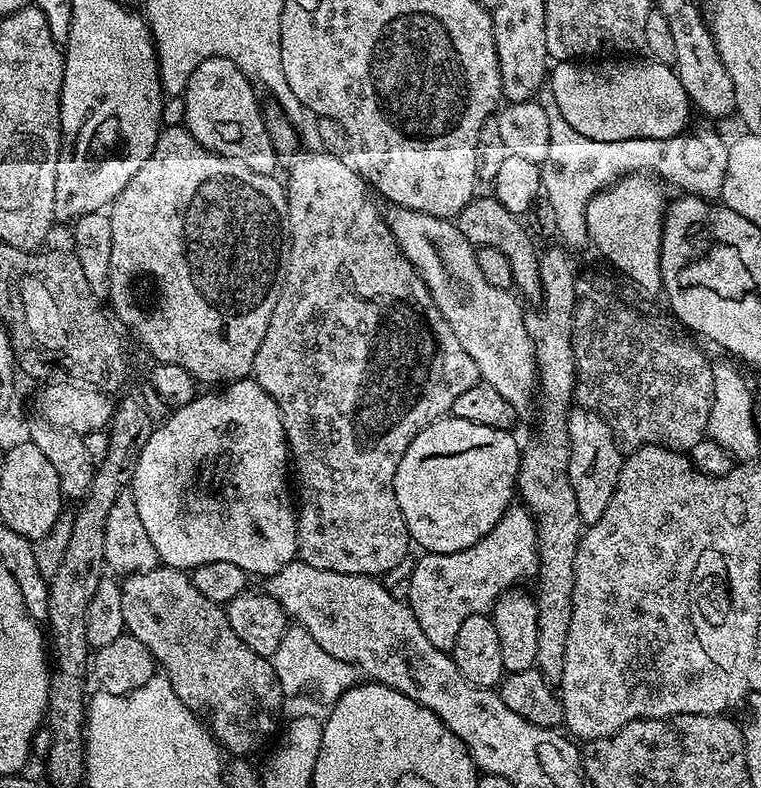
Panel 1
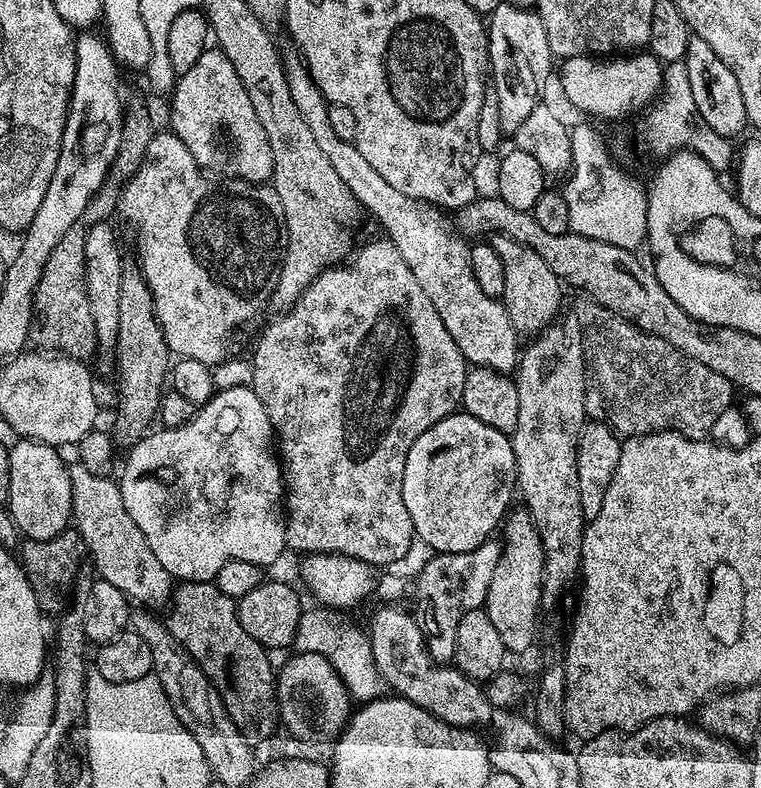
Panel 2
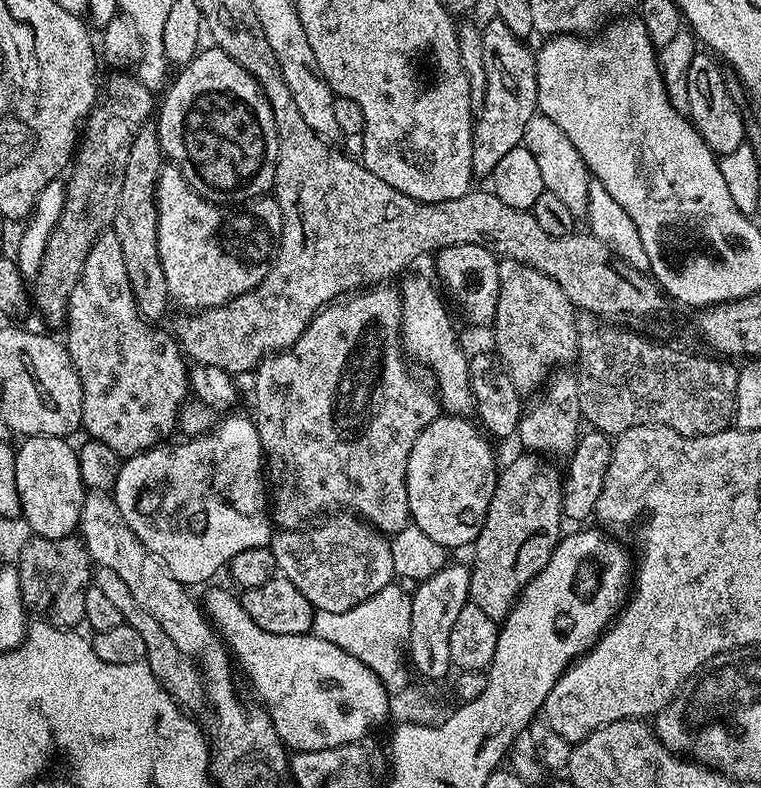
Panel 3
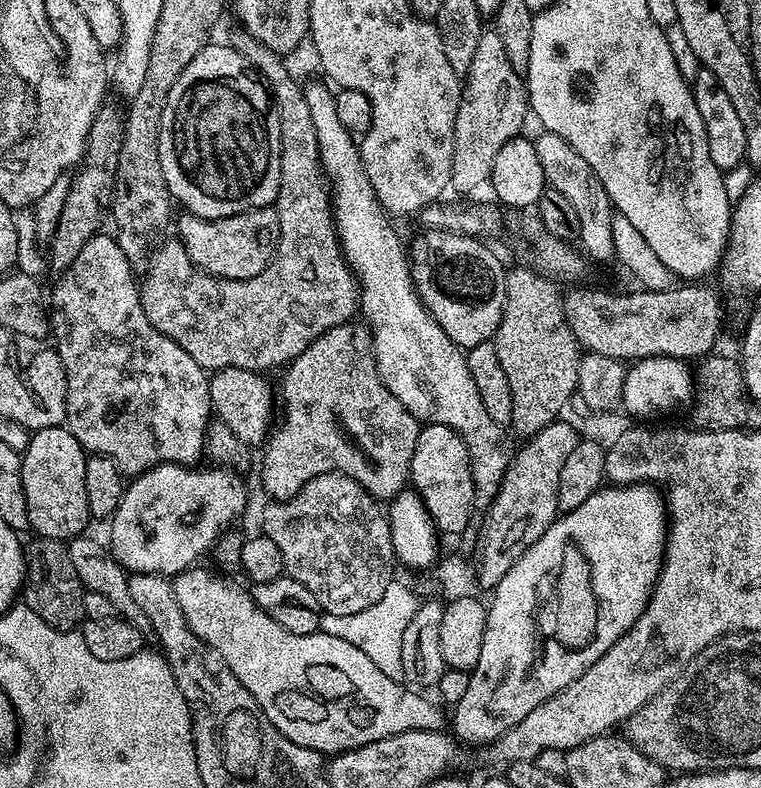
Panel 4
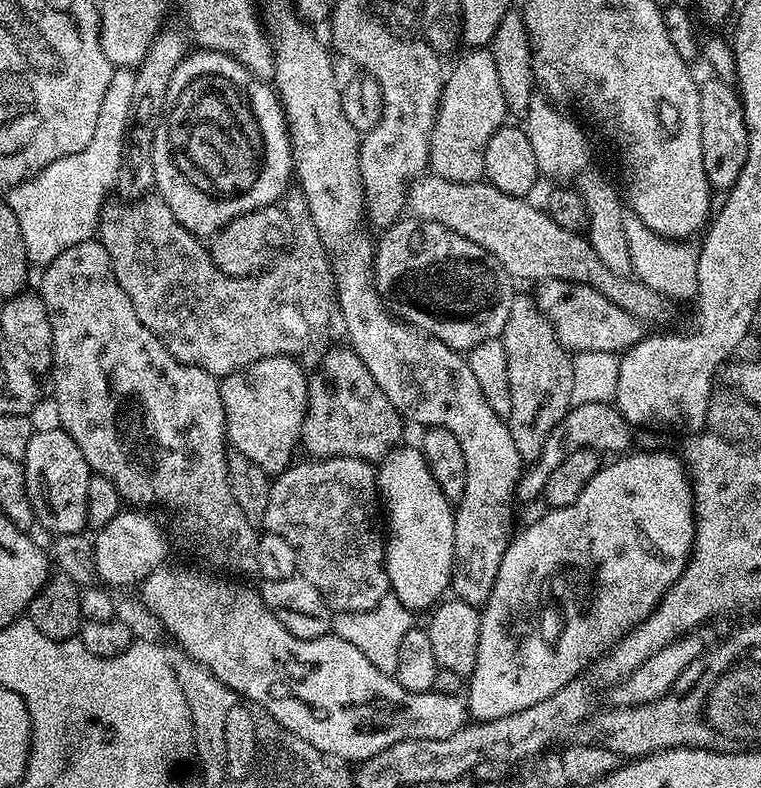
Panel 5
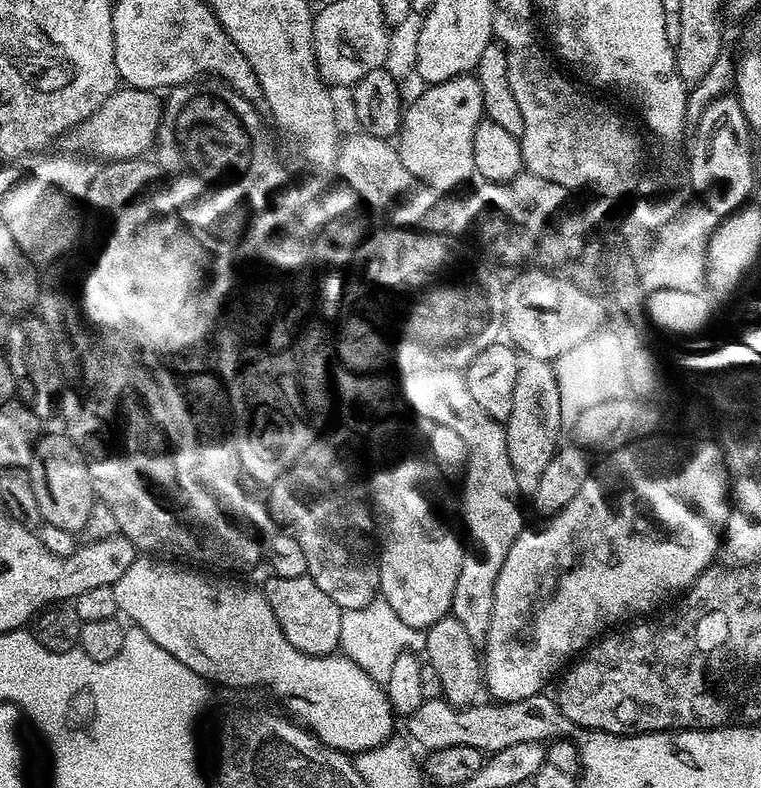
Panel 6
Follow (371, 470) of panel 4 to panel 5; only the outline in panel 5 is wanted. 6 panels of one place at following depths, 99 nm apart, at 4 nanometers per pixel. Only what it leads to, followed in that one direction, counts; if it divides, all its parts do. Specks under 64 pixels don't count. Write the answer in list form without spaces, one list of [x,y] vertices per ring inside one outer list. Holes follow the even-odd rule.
[[[343,347],[344,348],[334,349],[333,352],[321,362],[320,369],[318,369],[316,373],[314,371],[311,373],[308,381],[308,413],[304,419],[304,429],[300,435],[300,442],[303,451],[308,451],[307,455],[312,458],[323,458],[325,456],[356,456],[360,460],[379,462],[401,443],[400,435],[403,434],[406,424],[400,413],[396,411],[395,406],[390,402],[390,398],[386,398],[386,394],[378,386],[378,382],[374,382],[374,374],[370,374],[370,370],[366,370],[362,358],[358,358],[358,354],[352,351],[351,347]]]

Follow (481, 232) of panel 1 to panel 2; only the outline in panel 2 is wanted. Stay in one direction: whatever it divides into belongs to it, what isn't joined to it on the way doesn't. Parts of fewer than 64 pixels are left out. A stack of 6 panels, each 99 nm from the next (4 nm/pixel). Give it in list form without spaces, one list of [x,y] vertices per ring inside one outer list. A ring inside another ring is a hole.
[[[497,235],[491,237],[490,243],[498,258],[502,258],[502,266],[506,274],[502,303],[508,312],[510,322],[520,334],[543,332],[561,315],[559,312],[562,281],[554,274],[554,270],[550,270],[550,266],[546,266],[542,254],[534,254],[530,246],[522,246],[522,242],[514,242],[514,238]]]

